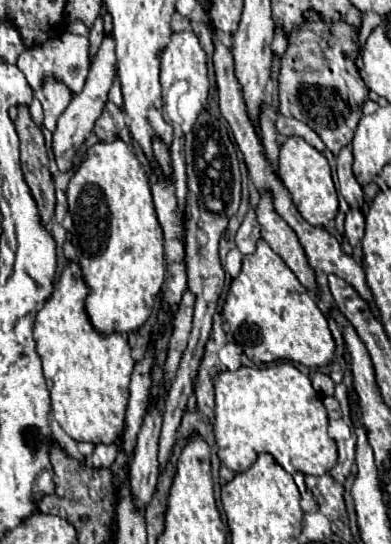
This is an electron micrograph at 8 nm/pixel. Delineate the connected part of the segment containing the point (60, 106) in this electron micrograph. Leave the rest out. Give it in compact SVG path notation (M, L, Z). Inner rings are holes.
M45 80L45 84L41 86L41 90L35 92L35 96L39 98L43 112L45 112L45 120L43 126L49 132L55 132L55 124L57 118L61 116L61 112L67 108L67 104L71 102L71 92L67 90L67 86L53 82L53 80Z

